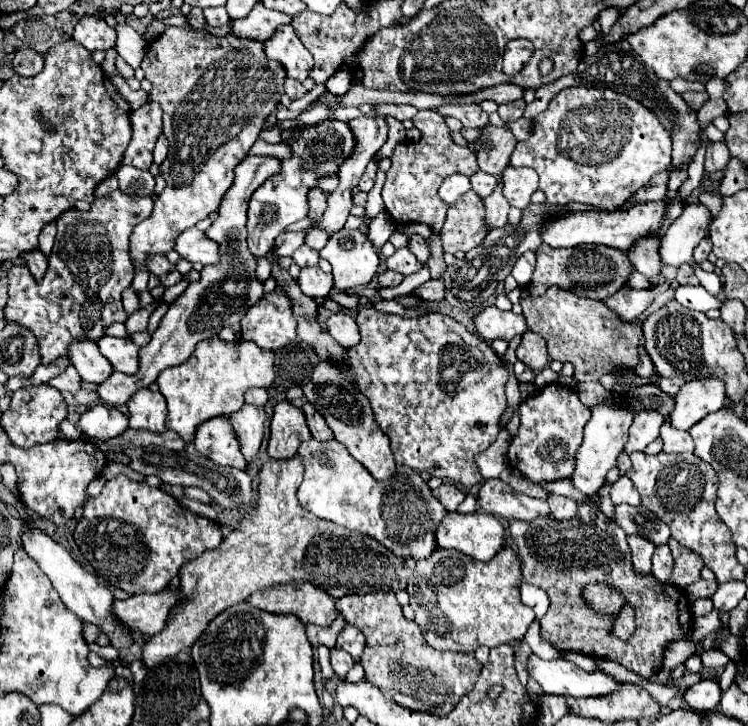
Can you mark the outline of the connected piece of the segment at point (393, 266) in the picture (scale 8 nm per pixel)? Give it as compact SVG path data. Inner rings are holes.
M399 248L399 250L395 250L395 254L385 260L385 264L387 264L389 270L397 270L397 272L401 272L401 274L405 274L405 276L417 272L417 270L423 266L421 262L417 262L415 254L413 254L409 248Z

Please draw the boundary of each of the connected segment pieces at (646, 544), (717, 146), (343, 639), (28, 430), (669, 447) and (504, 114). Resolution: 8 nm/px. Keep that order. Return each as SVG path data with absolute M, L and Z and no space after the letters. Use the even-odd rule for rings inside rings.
M627 536L627 542L631 548L633 570L637 570L637 574L651 574L651 556L655 546L641 536Z
M711 142L711 146L707 148L705 154L705 170L707 172L717 172L723 170L723 166L729 162L729 150L725 146L725 142Z
M347 624L345 630L341 630L341 634L337 636L337 648L349 652L355 660L359 660L363 648L365 648L365 636L361 634L361 630Z
M43 384L43 386L29 386L25 390L15 392L9 410L1 418L1 424L5 426L5 432L9 434L11 442L15 442L21 448L29 448L35 444L55 440L57 428L65 418L67 418L67 404L61 392Z
M669 420L661 426L661 438L663 438L663 450L665 452L693 452L693 438L689 432L677 430L669 424Z
M519 98L519 100L513 100L513 102L507 102L507 104L499 104L497 108L497 114L501 116L501 120L505 124L511 124L515 120L519 120L523 116L525 110L525 100Z

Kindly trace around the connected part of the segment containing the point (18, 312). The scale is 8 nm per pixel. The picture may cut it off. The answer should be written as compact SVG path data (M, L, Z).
M118 189L97 198L89 212L67 210L57 220L55 246L45 278L37 282L21 266L9 270L9 300L3 308L5 320L33 330L41 364L51 364L67 356L73 340L97 342L111 324L129 318L121 304L121 292L131 286L135 272L129 256L129 236L139 222L151 216L153 206L153 198L149 196L125 195Z

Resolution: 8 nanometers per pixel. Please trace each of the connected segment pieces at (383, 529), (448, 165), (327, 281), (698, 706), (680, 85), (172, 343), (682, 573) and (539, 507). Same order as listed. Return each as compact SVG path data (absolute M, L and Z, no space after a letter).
M307 440L297 452L305 466L303 482L297 490L299 502L317 518L331 520L349 530L357 530L385 544L399 558L425 560L437 548L435 530L449 514L431 494L431 488L419 472L407 474L407 482L393 478L393 502L385 502L387 484L375 480L337 440Z
M431 109L420 110L412 121L414 126L421 130L421 138L417 142L401 142L393 150L391 156L393 164L387 170L387 182L383 186L385 212L397 224L419 222L419 224L427 224L433 230L433 234L439 234L447 212L445 202L441 202L437 194L441 182L455 172L471 176L479 170L479 166L469 148L457 146L451 140L451 130L445 124L443 114Z
M303 268L299 272L297 284L299 284L299 288L301 288L301 292L305 296L323 298L323 296L327 296L331 292L333 278L331 278L331 274L323 272L321 268Z
M701 680L687 688L683 698L693 710L715 710L721 700L721 688L713 680Z
M676 78L670 82L671 88L678 94L682 94L686 91L704 91L705 85L699 82L693 82L682 78Z
M247 156L241 164L237 164L235 182L223 196L223 202L217 210L219 216L205 232L209 240L221 246L221 262L217 266L203 266L203 270L199 272L199 280L191 282L189 288L185 288L185 292L169 306L159 328L153 332L153 340L139 352L141 356L139 372L133 376L113 372L103 384L99 384L97 394L105 404L109 406L127 404L137 390L153 384L161 370L185 362L195 350L197 342L211 338L219 334L225 326L239 322L245 316L245 310L249 310L249 306L261 300L263 282L257 278L257 272L255 272L257 258L247 248L247 228L245 228L247 204L251 194L267 178L279 174L279 170L281 170L281 160L273 156Z
M669 538L669 548L671 548L673 558L675 558L675 568L673 568L669 582L673 586L677 586L679 590L683 590L691 582L699 580L699 572L703 568L703 562L701 562L699 554L685 550L681 544L675 542L675 538Z
M499 478L485 480L479 490L479 504L489 514L497 514L501 518L517 518L523 522L531 522L539 516L551 516L547 502L513 492Z

